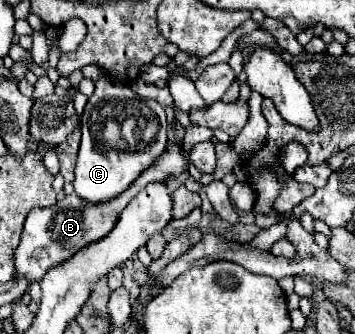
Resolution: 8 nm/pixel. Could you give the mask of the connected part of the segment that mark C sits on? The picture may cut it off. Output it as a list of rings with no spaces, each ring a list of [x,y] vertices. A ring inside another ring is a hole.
[[[100,77],[96,81],[96,91],[88,99],[80,129],[82,129],[82,143],[78,151],[78,161],[74,169],[74,191],[78,197],[90,201],[90,203],[102,203],[106,199],[112,199],[114,195],[120,195],[138,175],[150,167],[150,163],[166,149],[168,121],[164,107],[154,99],[142,99],[138,97],[128,85],[112,79],[112,77]],[[106,119],[112,119],[120,123],[124,147],[110,147],[106,145],[104,137],[100,137],[100,131],[104,129]]]

